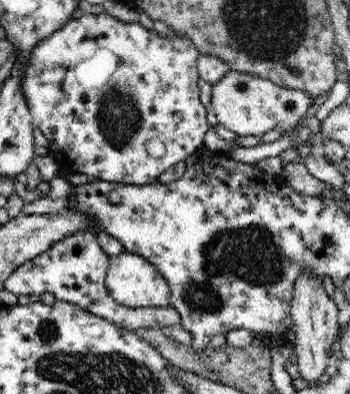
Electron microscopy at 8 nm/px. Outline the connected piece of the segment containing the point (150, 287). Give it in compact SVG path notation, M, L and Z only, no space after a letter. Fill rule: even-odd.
M124 250L117 256L110 257L105 287L116 303L130 308L171 306L169 284L163 279L157 268L143 256Z

